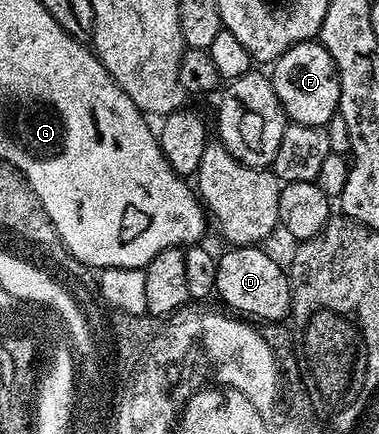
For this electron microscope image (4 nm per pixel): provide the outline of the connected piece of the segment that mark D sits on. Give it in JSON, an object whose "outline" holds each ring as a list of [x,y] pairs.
{"outline":[[[241,245],[239,247],[225,248],[225,253],[219,254],[216,266],[218,275],[216,276],[216,293],[226,304],[237,314],[245,318],[261,317],[264,321],[280,321],[289,316],[292,308],[292,286],[288,283],[288,274],[285,266],[279,265],[268,253],[263,253],[263,248],[255,245]]]}

